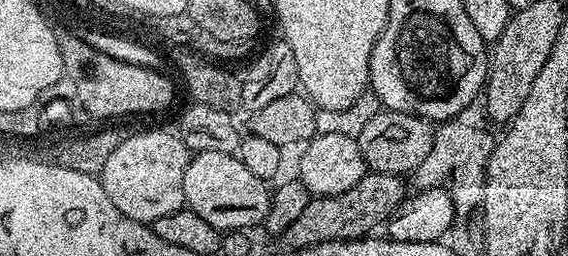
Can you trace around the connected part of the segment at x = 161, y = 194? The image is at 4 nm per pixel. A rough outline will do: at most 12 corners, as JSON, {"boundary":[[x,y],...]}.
{"boundary":[[178,133],[127,134],[103,161],[105,196],[129,220],[184,209]]}

